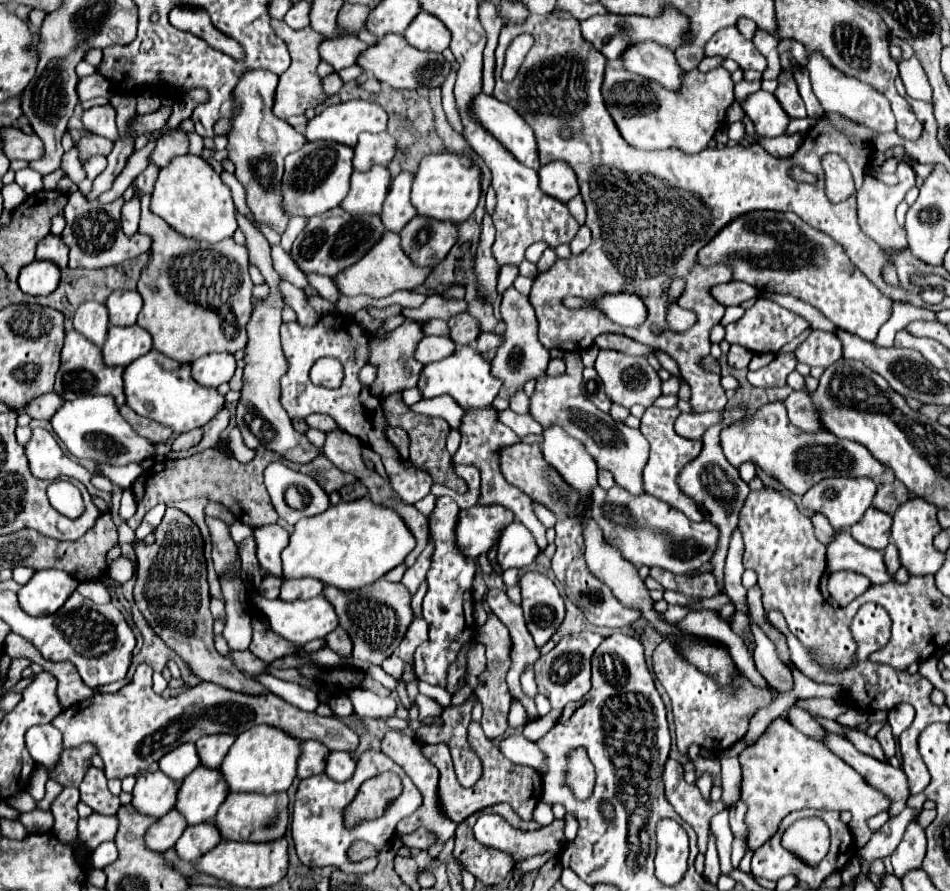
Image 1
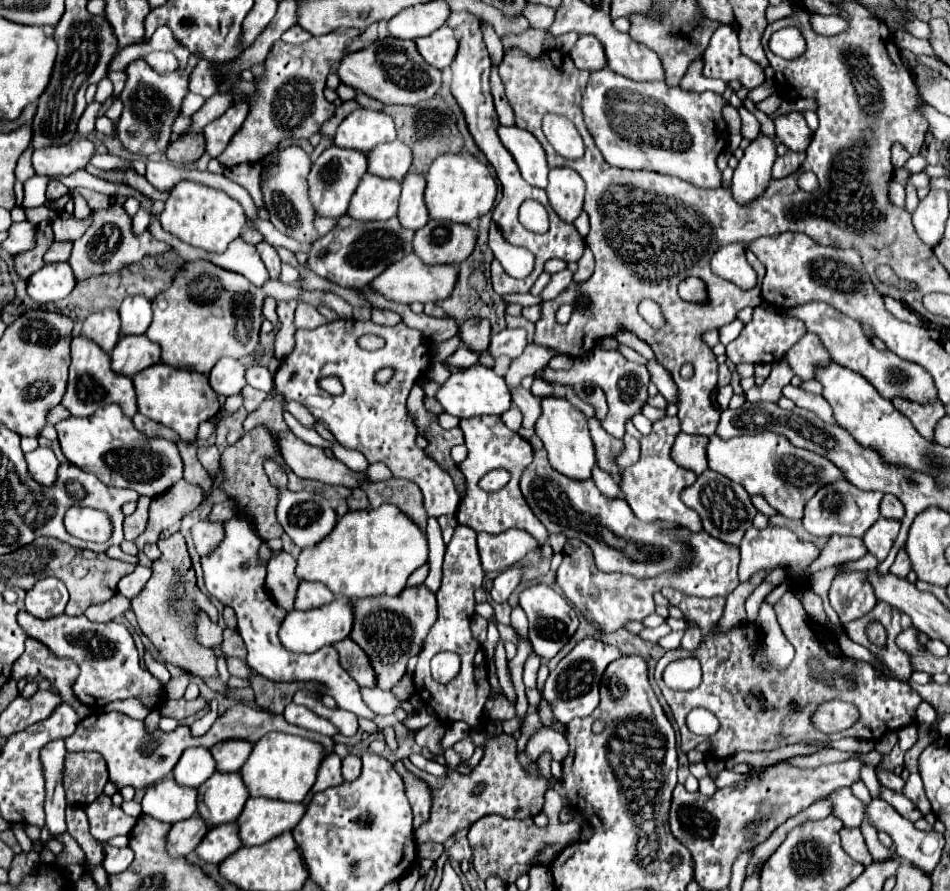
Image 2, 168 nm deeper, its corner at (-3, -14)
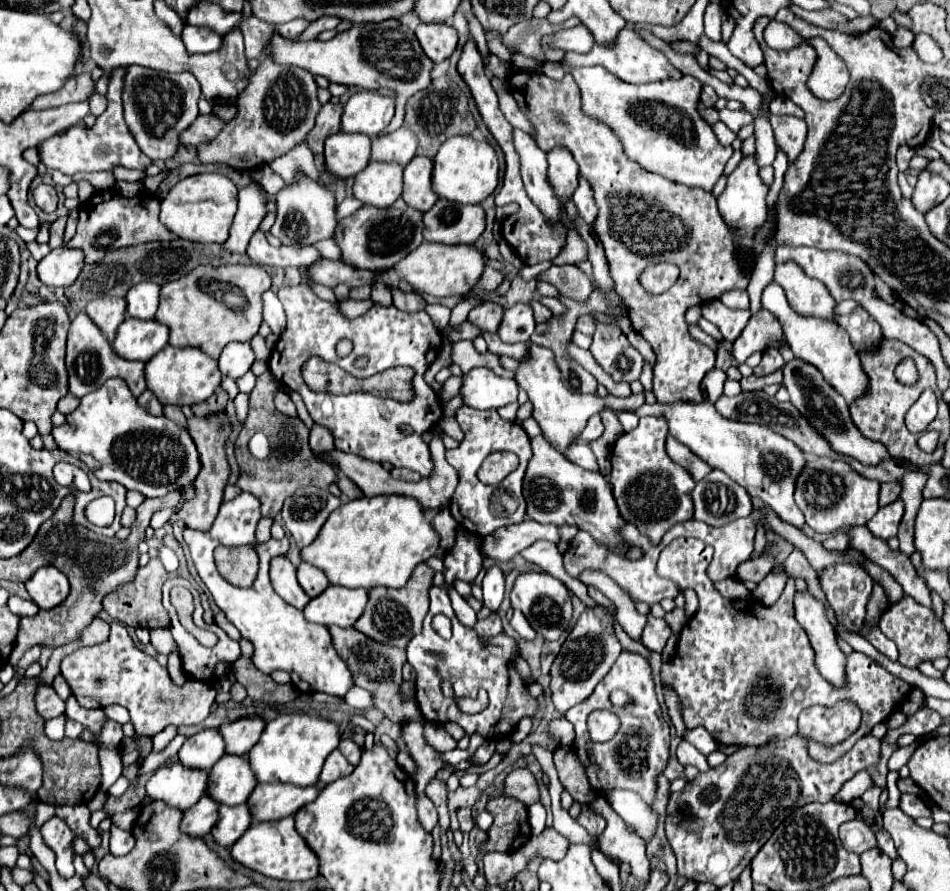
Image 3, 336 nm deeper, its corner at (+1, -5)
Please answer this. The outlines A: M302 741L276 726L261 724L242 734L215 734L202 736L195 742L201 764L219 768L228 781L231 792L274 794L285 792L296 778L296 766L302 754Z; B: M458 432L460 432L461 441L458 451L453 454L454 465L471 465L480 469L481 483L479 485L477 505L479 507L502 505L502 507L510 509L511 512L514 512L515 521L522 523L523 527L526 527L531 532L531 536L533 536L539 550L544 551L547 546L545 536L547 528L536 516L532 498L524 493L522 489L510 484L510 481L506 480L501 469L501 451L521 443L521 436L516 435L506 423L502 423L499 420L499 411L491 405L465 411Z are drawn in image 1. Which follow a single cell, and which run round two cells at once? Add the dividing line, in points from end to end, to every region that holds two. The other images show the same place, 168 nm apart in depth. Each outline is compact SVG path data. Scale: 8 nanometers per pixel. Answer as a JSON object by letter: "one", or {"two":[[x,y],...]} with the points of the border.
{"A":{"two":[[237,735],[225,754],[219,769]]},"B":"one"}

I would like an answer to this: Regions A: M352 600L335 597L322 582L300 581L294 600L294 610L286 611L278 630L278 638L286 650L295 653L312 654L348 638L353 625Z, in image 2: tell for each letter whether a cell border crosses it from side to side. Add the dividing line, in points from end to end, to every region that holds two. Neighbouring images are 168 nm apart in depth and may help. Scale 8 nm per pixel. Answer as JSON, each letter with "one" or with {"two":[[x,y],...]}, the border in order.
{"A":{"two":[[336,597],[319,607],[306,610],[294,609]]}}

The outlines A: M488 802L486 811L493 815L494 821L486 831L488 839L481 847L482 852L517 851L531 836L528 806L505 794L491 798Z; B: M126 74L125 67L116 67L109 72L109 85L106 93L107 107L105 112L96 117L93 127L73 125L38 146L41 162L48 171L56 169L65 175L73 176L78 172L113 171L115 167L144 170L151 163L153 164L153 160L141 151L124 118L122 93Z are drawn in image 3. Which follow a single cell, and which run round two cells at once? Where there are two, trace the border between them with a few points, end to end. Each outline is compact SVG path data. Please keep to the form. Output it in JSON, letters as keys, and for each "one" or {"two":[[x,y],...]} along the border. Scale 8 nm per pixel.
{"A":"one","B":"one"}

